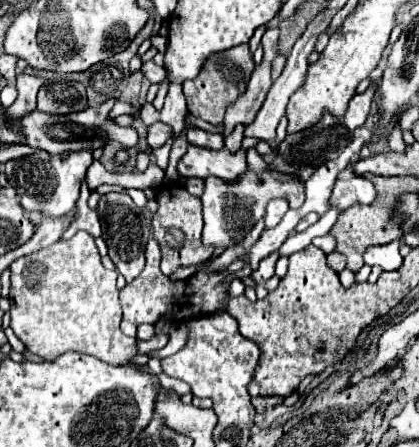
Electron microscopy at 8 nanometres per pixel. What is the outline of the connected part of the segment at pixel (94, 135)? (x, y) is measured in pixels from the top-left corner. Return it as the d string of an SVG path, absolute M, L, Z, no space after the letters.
M115 98L101 104L99 110L93 108L85 108L81 112L73 112L73 114L43 114L43 112L31 112L23 118L23 128L25 128L25 142L33 148L41 148L47 150L49 154L61 154L65 150L95 150L105 146L107 142L119 142L127 148L137 146L139 136L137 130L131 126L119 126L113 118L109 118L111 108L115 106Z

